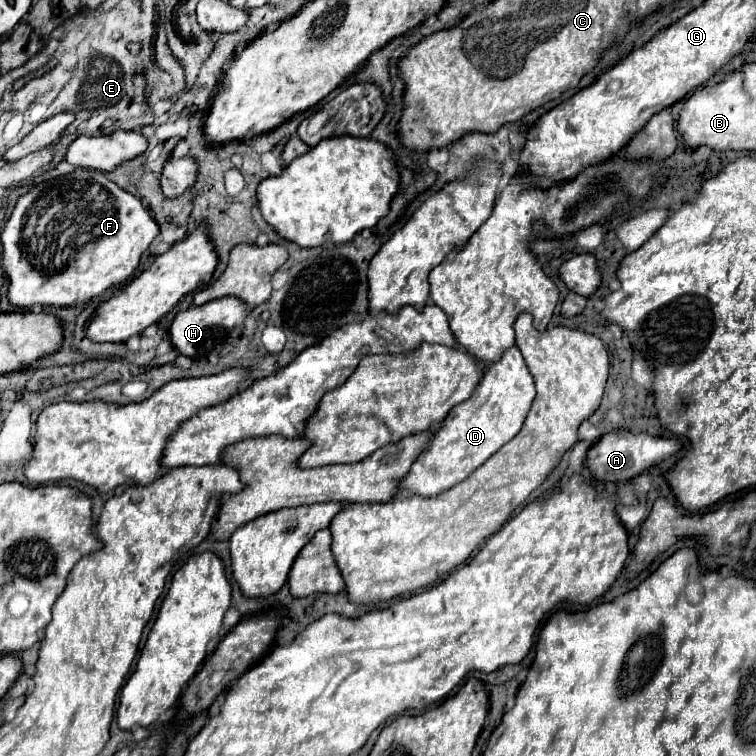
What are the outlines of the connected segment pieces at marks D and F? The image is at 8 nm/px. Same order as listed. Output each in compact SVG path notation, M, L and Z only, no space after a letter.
M517 346L509 348L503 358L491 364L479 388L465 400L451 408L443 426L437 430L429 450L417 458L407 478L401 480L401 494L437 496L439 492L463 482L475 468L479 468L489 456L493 456L503 444L517 436L521 430L531 402L535 398L535 384L529 368Z
M77 168L67 176L59 176L33 186L23 194L1 232L3 258L1 264L9 274L9 302L15 306L77 306L103 294L115 284L123 284L137 270L141 254L157 238L159 226L149 208L131 192L119 188L99 170Z

